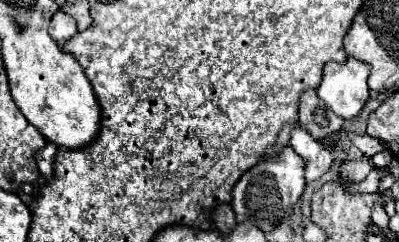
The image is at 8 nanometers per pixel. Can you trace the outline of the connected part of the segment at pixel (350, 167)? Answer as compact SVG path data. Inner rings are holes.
M360 155L360 157L356 157L356 159L350 159L350 161L344 161L344 163L340 165L340 175L350 177L350 179L354 179L354 181L366 179L366 175L368 175L370 171L372 171L372 163L370 163L370 159L364 157L364 155Z

